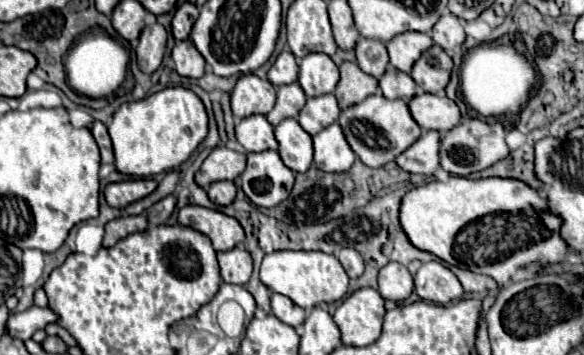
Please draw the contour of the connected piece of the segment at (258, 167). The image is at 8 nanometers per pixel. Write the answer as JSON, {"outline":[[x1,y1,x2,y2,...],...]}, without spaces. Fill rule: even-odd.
{"outline":[[278,151,248,153,248,165,240,175,240,187,258,207,276,207,294,185,294,173,282,163]]}

